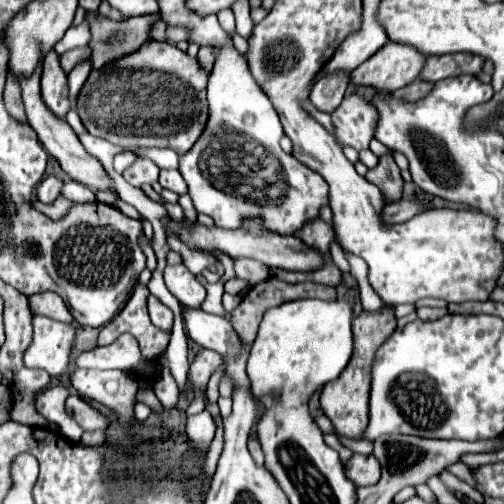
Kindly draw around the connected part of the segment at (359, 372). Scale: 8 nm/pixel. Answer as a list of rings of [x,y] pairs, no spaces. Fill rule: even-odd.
[[[383,306],[377,312],[363,310],[359,316],[353,318],[353,354],[345,370],[339,374],[339,378],[325,384],[321,392],[321,408],[327,418],[331,418],[335,432],[339,436],[347,438],[359,438],[363,434],[363,428],[369,422],[369,380],[371,380],[371,364],[377,348],[383,344],[383,340],[397,328],[395,308]]]

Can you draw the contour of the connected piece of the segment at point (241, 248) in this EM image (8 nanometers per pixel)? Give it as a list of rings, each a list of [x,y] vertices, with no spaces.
[[[171,220],[167,228],[177,232],[181,236],[181,240],[185,240],[185,244],[189,244],[189,248],[199,246],[205,252],[219,248],[219,250],[231,254],[233,258],[237,258],[237,256],[255,258],[269,268],[283,268],[283,270],[293,270],[293,272],[315,272],[317,264],[319,264],[319,268],[325,264],[325,256],[321,256],[321,252],[317,252],[317,248],[307,246],[305,242],[297,240],[295,236],[279,236],[275,232],[269,232],[261,226],[259,220],[247,220],[243,224],[243,228],[239,228],[239,230],[225,230],[225,228],[217,228],[217,226],[205,228],[201,224],[195,224],[191,230],[185,230],[179,220]]]

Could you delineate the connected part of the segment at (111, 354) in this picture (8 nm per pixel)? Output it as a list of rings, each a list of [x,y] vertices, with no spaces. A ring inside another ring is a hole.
[[[121,334],[107,346],[97,346],[89,352],[81,352],[75,360],[79,368],[97,368],[97,370],[135,370],[149,372],[145,362],[141,360],[139,344],[131,334]]]

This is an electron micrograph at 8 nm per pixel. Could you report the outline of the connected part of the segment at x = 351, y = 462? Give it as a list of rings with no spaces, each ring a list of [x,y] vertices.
[[[353,454],[347,462],[343,462],[343,472],[357,486],[371,486],[377,484],[381,476],[381,466],[373,454],[371,456]]]

